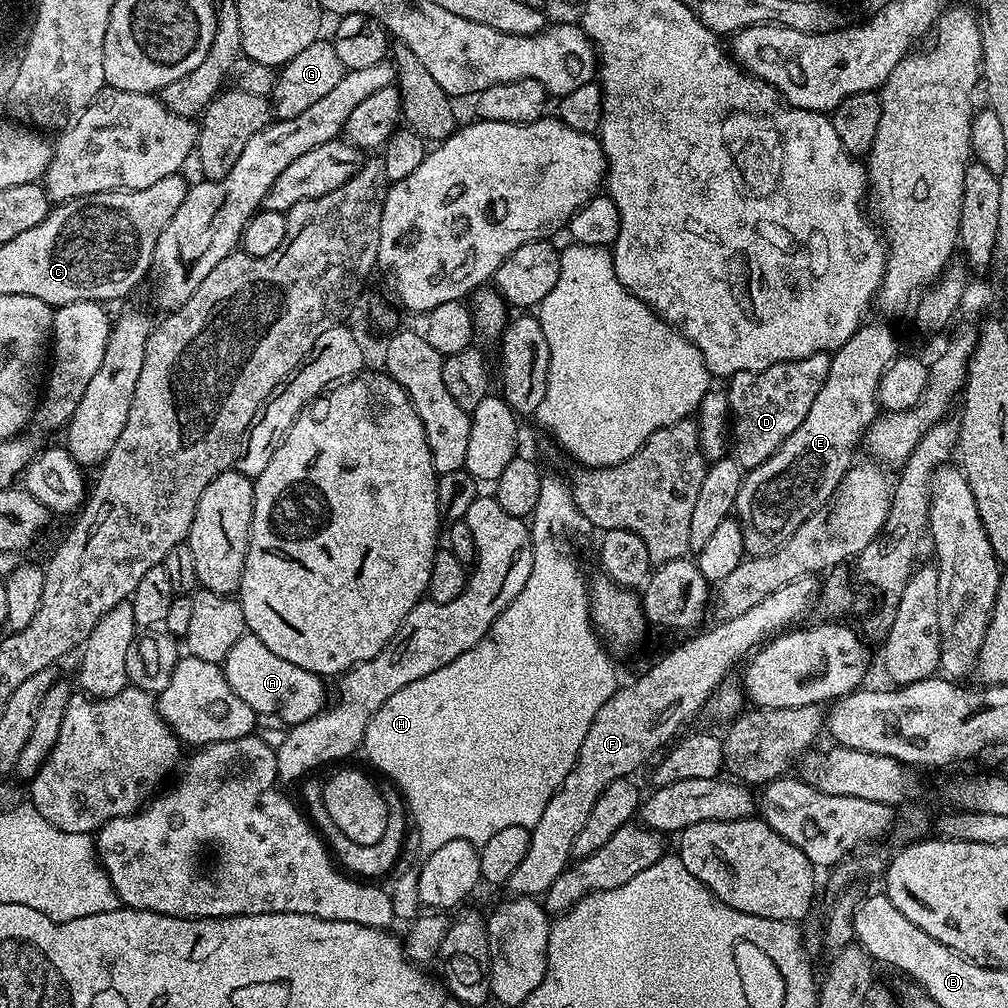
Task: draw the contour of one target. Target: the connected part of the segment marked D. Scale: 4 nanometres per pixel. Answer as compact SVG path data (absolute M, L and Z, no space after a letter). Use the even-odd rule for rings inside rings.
M815 352L806 358L766 366L766 370L761 372L739 372L731 376L726 384L728 411L731 416L730 436L734 441L730 452L740 463L741 469L762 466L762 462L766 462L766 458L770 458L770 454L774 454L774 450L778 450L778 446L782 446L782 442L786 442L786 438L790 438L790 434L798 430L798 426L802 426L802 418L806 418L806 413L814 403L818 390L822 390L822 382L826 382L831 361L829 353Z

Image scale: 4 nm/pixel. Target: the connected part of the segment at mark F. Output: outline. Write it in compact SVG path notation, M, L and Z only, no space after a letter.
M815 575L803 576L794 582L786 582L786 586L778 586L774 594L766 594L762 602L750 606L750 610L743 614L725 619L720 622L724 624L716 624L705 632L692 634L697 636L670 649L633 684L617 687L602 710L594 714L594 722L590 722L590 730L586 730L586 738L582 738L582 750L570 774L557 784L556 791L547 797L542 814L535 817L530 828L530 850L526 858L522 858L518 870L510 874L506 885L512 896L543 897L554 878L558 878L573 859L572 843L578 838L582 826L586 826L586 818L590 818L598 794L602 794L610 782L631 777L631 772L638 771L652 755L655 757L673 741L681 731L679 728L712 698L735 660L744 655L747 657L764 641L795 625L792 624L795 620L802 619L817 599L816 580Z

